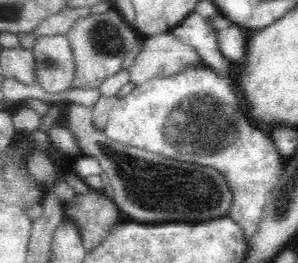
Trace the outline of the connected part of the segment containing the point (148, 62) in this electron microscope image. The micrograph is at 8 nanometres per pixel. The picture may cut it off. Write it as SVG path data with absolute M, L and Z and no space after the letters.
M169 32L147 36L144 38L142 49L136 55L134 63L129 67L130 82L134 86L142 85L142 83L146 83L147 79L158 76L171 76L184 68L202 64L205 63L203 63L203 59L201 59L198 53L195 52L195 49L191 45L182 43L179 37L175 37L175 35Z

